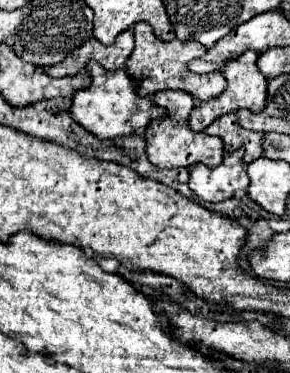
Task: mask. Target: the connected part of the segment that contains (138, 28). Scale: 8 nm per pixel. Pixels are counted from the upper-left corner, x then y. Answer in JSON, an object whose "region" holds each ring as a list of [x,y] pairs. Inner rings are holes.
{"region":[[[136,23],[132,27],[132,33],[134,33],[136,47],[126,61],[126,71],[134,81],[138,79],[138,85],[140,85],[138,95],[140,97],[150,97],[156,91],[164,91],[164,89],[178,89],[178,91],[188,91],[192,97],[196,97],[200,101],[208,101],[208,99],[214,99],[216,95],[220,95],[220,91],[224,91],[226,79],[222,77],[222,73],[196,75],[196,73],[188,71],[188,67],[186,67],[188,61],[202,57],[206,53],[206,47],[200,47],[200,43],[178,41],[178,39],[160,41],[152,33],[152,27],[148,27],[146,23]]]}

